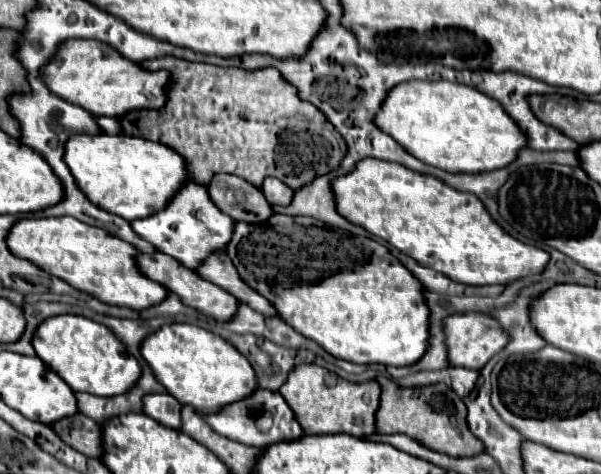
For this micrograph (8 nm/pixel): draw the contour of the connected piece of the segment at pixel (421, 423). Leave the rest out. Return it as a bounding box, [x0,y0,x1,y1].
[377,377,485,457]

